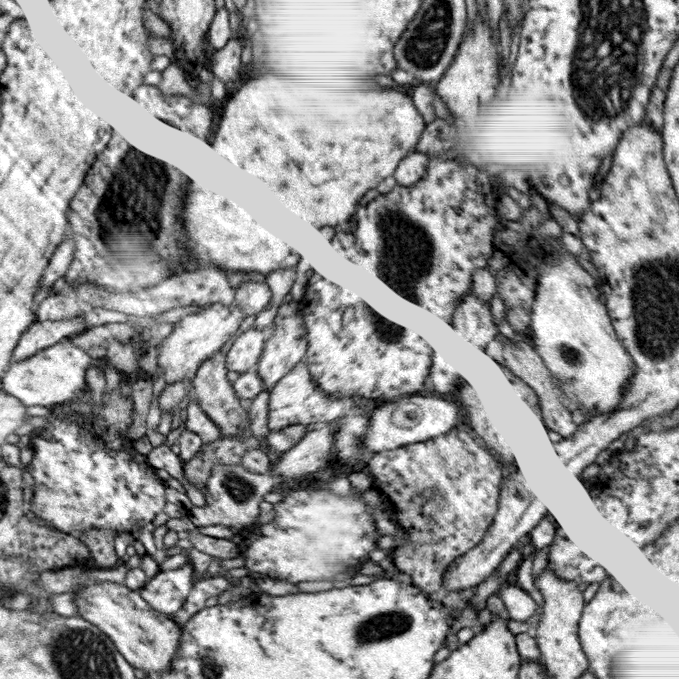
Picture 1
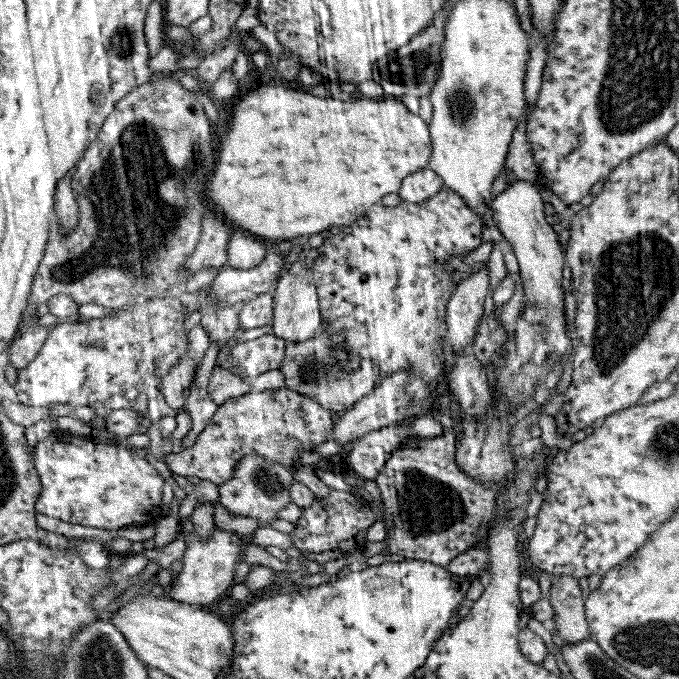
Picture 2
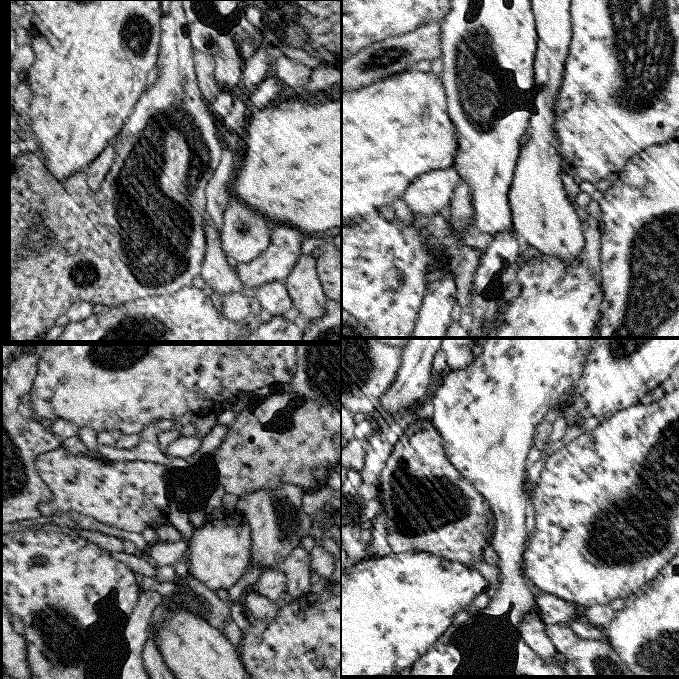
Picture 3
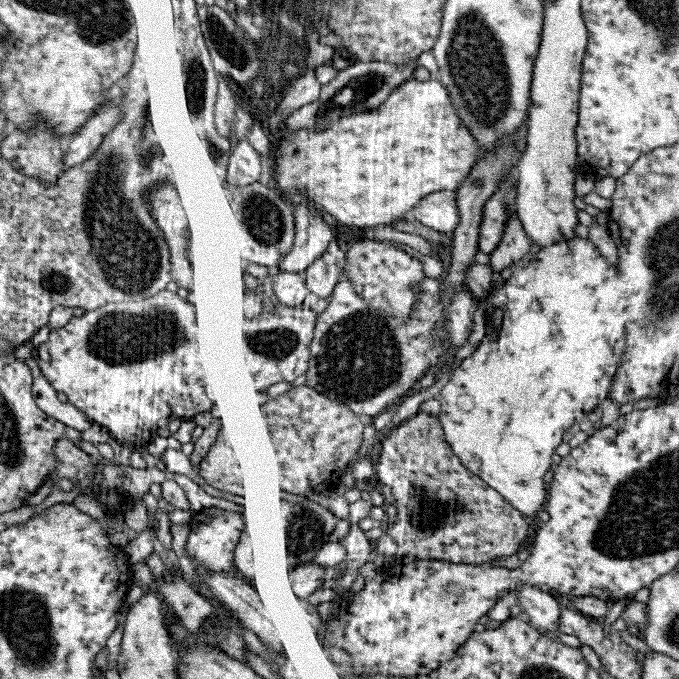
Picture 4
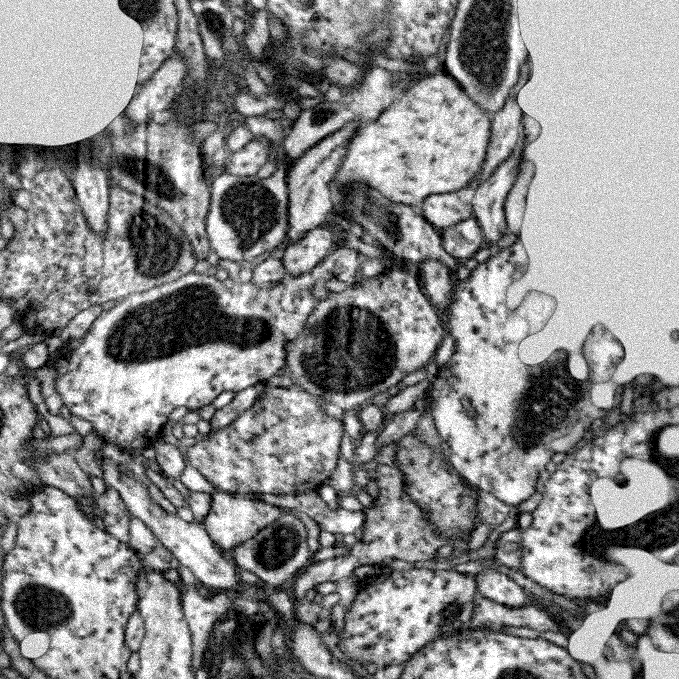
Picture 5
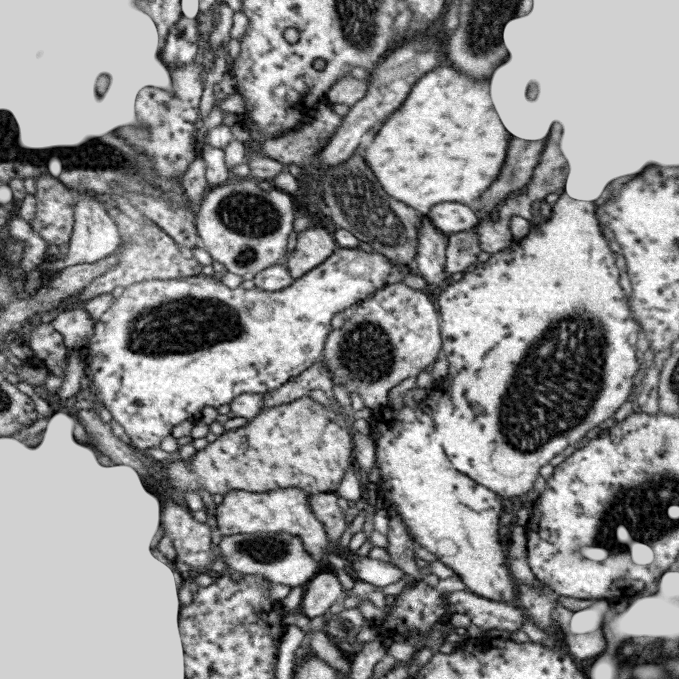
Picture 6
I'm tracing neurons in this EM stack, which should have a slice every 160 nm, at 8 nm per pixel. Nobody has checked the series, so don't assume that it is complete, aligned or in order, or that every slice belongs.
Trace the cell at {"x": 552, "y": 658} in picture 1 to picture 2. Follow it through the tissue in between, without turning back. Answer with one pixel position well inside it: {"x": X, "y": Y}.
{"x": 569, "y": 626}

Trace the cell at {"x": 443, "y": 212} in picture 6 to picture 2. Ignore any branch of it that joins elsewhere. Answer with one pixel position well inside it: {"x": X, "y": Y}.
{"x": 418, "y": 188}

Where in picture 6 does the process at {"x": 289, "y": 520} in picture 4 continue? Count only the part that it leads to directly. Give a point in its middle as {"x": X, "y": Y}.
{"x": 280, "y": 557}

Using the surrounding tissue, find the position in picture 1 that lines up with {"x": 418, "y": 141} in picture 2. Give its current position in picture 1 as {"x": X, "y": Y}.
{"x": 423, "y": 125}

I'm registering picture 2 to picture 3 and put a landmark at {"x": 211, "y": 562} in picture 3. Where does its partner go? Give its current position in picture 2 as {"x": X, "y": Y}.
{"x": 213, "y": 557}

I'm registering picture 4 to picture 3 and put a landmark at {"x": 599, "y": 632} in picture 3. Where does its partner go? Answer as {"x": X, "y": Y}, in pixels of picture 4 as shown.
{"x": 615, "y": 617}

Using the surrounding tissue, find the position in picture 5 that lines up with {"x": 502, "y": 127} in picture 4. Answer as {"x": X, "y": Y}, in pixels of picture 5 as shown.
{"x": 495, "y": 129}

